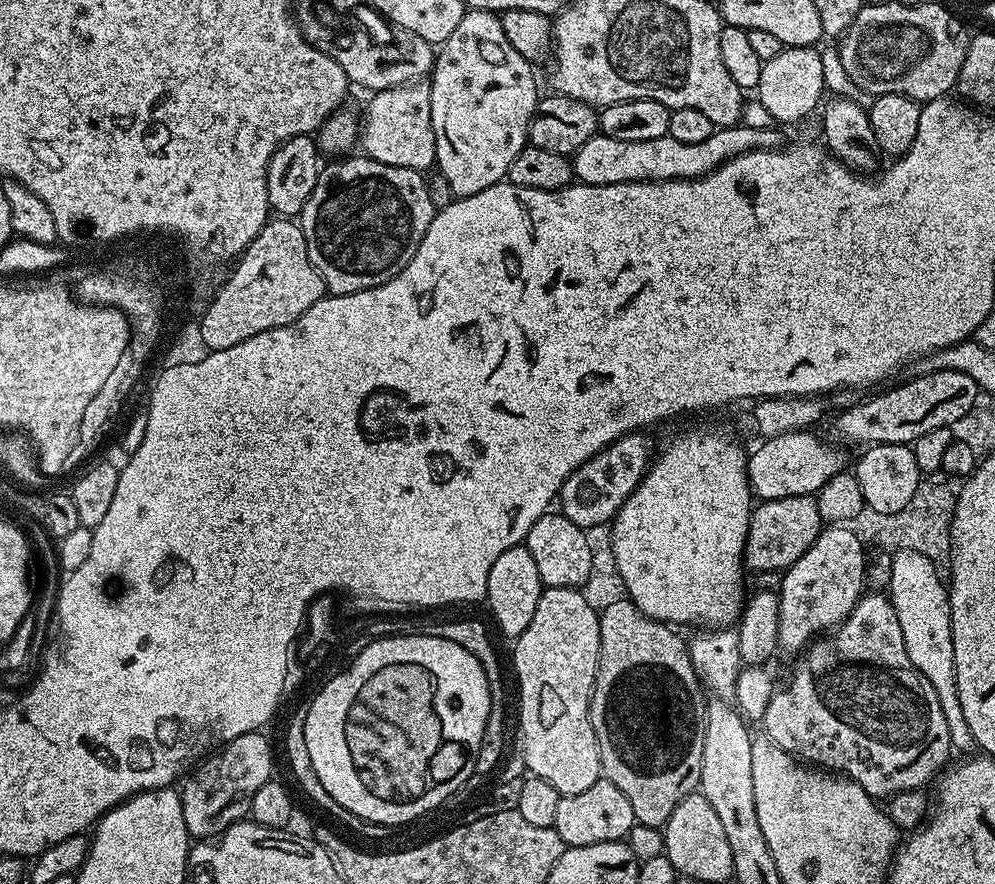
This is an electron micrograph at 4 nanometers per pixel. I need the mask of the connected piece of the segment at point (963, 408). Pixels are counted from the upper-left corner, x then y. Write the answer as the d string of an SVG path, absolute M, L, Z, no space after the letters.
M958 370L920 372L913 380L882 392L870 400L861 399L850 408L837 411L837 441L849 440L859 446L874 444L911 444L922 434L939 428L951 428L958 418L968 415L970 406L978 402L978 389L970 374Z

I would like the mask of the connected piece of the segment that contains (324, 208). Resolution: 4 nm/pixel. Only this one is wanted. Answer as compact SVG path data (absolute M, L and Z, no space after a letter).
M352 154L347 158L325 163L321 167L320 177L314 186L314 194L310 194L310 198L306 198L306 206L300 211L298 223L306 238L306 250L310 262L318 270L318 274L324 280L325 289L331 295L354 294L358 290L370 290L374 286L382 286L386 282L390 282L390 278L397 276L410 262L410 258L414 258L426 230L430 230L430 222L436 217L438 211L437 205L432 205L432 196L428 193L428 184L424 179L426 176L423 172L415 172L413 168L403 168L402 166L386 166L386 162L371 160L369 156L363 154Z

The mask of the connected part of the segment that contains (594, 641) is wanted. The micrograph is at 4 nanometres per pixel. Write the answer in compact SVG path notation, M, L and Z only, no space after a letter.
M544 588L538 598L538 610L534 610L534 618L530 618L530 626L522 630L522 634L515 637L516 649L512 652L512 664L516 667L516 680L520 683L520 744L524 747L524 764L527 771L533 776L542 778L554 786L561 796L570 794L582 794L582 790L587 790L594 786L594 782L601 779L600 751L598 742L594 734L592 718L588 714L588 707L592 704L592 687L596 681L596 671L598 670L598 658L600 657L600 613L590 601L584 597L585 593L578 588Z

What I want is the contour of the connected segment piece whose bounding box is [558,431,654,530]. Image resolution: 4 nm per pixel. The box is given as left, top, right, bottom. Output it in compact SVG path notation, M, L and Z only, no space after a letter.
M643 431L630 432L606 446L594 458L582 462L570 478L560 487L558 508L570 522L585 530L593 530L599 524L607 525L616 519L616 512L634 494L634 490L648 473L648 466L654 456L652 440Z

